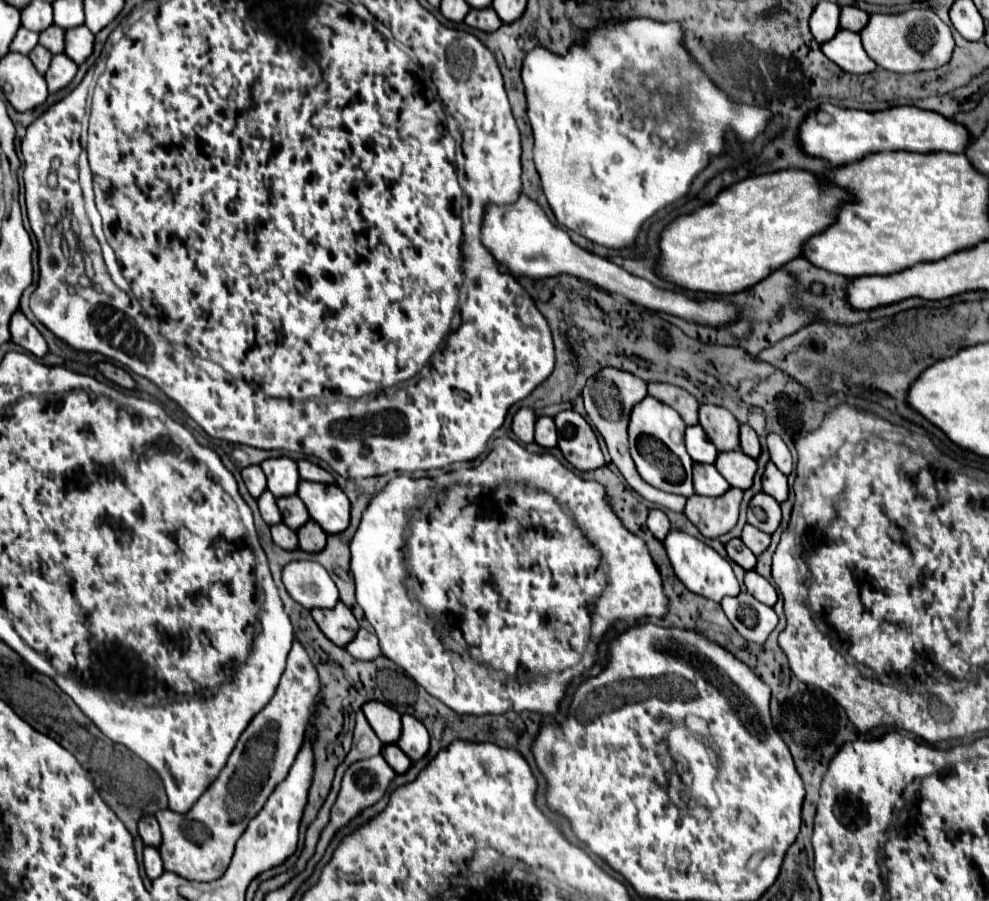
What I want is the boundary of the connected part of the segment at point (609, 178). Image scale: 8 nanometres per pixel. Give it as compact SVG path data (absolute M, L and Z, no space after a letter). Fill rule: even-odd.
M637 18L631 22L611 20L611 22L603 22L593 34L589 34L587 44L573 46L565 56L551 54L545 48L537 48L525 56L521 76L523 76L523 84L527 86L527 102L529 102L527 112L529 112L529 120L531 120L533 136L535 136L533 160L535 160L535 168L541 176L541 186L547 196L547 202L551 204L553 214L561 226L565 226L577 234L583 234L587 240L607 246L607 248L631 246L635 236L639 234L641 224L647 218L651 218L657 210L664 209L665 206L676 202L679 198L687 196L693 178L707 166L709 156L717 156L723 152L727 132L733 132L743 142L751 142L757 134L761 134L761 126L763 128L767 126L767 120L771 118L769 108L747 106L747 104L739 106L737 102L733 104L733 100L729 102L725 92L719 92L717 86L713 86L708 76L695 65L687 50L682 46L682 41L683 34L679 32L679 24L673 24L673 22L661 24L661 22L655 22L649 18Z

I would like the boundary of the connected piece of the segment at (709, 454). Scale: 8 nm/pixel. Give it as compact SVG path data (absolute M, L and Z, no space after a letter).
M699 424L689 426L685 430L685 448L693 458L693 462L699 462L699 464L713 464L717 458L715 446L709 444L709 438L705 438L705 432L701 430Z

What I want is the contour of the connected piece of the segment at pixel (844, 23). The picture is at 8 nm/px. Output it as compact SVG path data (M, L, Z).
M843 6L841 8L841 28L843 30L851 30L851 32L861 32L869 22L869 14L859 10L859 8L851 8L851 6Z

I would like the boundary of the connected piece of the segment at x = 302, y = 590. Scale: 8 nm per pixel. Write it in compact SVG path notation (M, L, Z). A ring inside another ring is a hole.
M289 562L283 568L283 584L287 594L307 610L331 610L339 602L335 582L329 578L327 570L317 562Z

